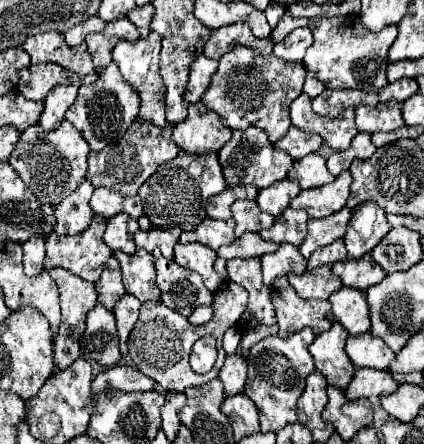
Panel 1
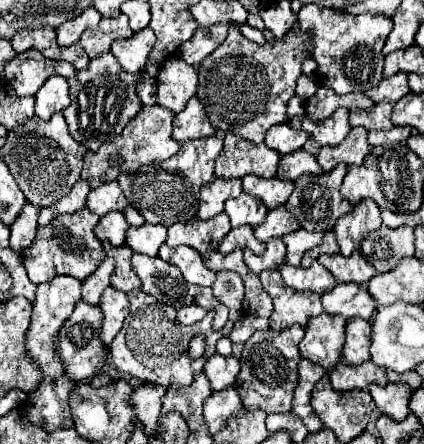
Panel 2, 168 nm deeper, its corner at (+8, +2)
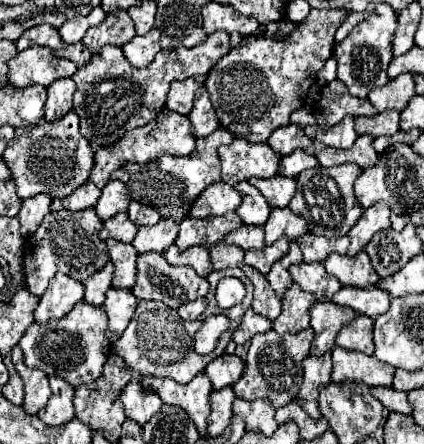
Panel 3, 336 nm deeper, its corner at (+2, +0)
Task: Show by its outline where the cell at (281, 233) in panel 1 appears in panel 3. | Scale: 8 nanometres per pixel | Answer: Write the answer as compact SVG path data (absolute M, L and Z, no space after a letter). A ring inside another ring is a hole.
M284 207L284 209L272 209L268 223L264 225L264 231L266 231L266 245L270 245L284 235L290 239L296 239L296 237L304 235L308 229L306 229L306 221L302 221L302 217L294 215L288 207Z

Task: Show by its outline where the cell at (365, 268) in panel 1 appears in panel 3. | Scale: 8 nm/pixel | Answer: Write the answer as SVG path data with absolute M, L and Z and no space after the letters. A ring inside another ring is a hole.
M360 251L356 257L328 255L328 259L324 261L324 267L330 275L338 277L342 285L366 287L366 285L378 283L378 275L364 251Z

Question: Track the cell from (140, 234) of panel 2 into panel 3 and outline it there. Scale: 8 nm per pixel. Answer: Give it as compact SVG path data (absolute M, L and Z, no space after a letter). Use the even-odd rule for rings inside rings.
M160 219L152 227L140 227L132 245L138 253L164 253L178 237L178 225L174 219Z

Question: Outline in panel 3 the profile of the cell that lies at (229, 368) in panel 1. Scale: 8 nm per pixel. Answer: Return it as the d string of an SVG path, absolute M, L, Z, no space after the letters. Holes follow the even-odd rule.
M226 353L216 357L204 369L216 391L226 385L234 385L234 381L238 381L238 377L242 375L242 371L244 371L244 361L238 355L226 355Z

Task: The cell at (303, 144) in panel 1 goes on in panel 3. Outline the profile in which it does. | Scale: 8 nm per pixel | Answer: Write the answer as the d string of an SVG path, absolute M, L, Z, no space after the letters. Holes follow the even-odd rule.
M290 123L290 125L286 125L286 127L276 129L276 131L270 135L268 143L270 143L270 147L272 147L274 151L278 151L280 155L286 155L286 153L292 153L294 149L304 149L304 147L308 147L312 141L304 135L304 131L302 131L300 125Z

